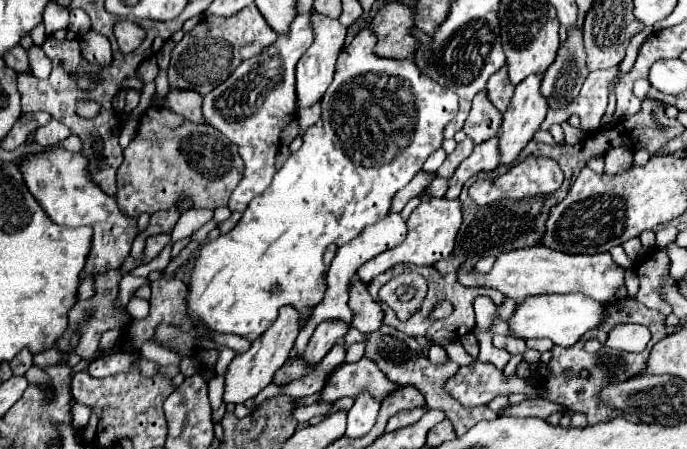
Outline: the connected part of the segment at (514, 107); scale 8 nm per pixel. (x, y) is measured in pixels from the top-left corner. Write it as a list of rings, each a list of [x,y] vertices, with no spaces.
[[[537,73],[537,75],[529,75],[527,79],[523,79],[515,87],[515,95],[511,99],[509,109],[503,113],[503,125],[501,125],[501,131],[499,131],[501,163],[513,163],[517,159],[519,151],[531,141],[533,133],[539,129],[539,125],[543,123],[543,119],[549,111],[549,103],[541,95],[541,81],[543,81],[543,73]]]

